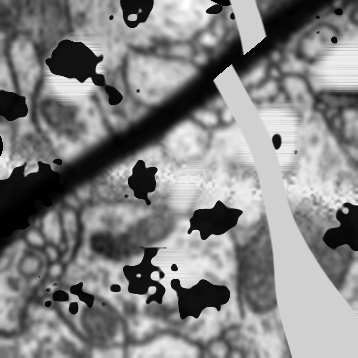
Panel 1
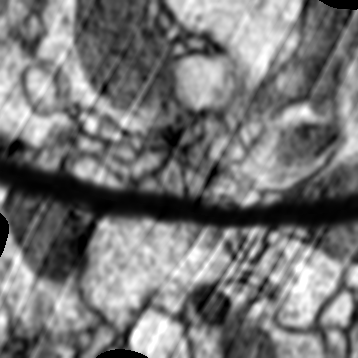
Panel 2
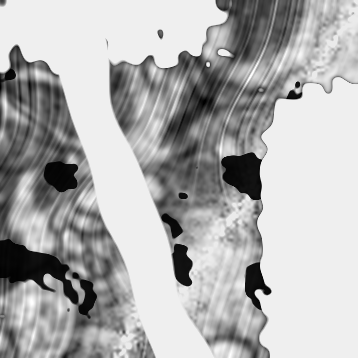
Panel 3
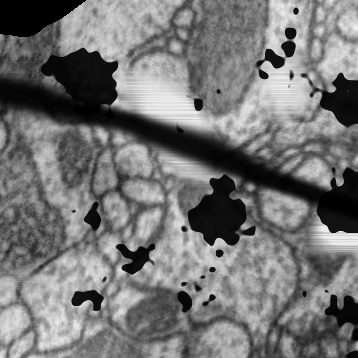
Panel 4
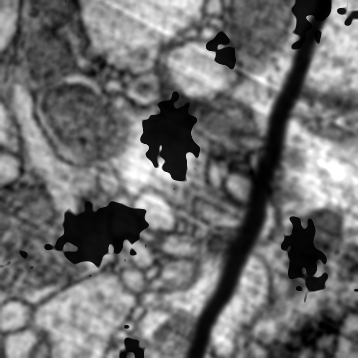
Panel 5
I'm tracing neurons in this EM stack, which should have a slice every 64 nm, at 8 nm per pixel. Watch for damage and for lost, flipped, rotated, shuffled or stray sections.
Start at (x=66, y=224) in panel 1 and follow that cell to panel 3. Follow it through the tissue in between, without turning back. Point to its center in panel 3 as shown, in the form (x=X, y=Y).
(x=99, y=244)

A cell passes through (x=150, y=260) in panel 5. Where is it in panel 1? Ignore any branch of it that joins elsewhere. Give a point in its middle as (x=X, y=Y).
(x=51, y=231)

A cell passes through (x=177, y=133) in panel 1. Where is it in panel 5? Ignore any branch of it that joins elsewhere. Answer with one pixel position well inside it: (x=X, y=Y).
(x=241, y=188)

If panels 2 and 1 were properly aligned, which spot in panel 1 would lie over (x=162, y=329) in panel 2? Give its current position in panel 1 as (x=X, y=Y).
(x=155, y=349)

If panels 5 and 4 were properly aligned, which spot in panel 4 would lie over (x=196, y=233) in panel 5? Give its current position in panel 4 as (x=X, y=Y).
(x=169, y=181)

